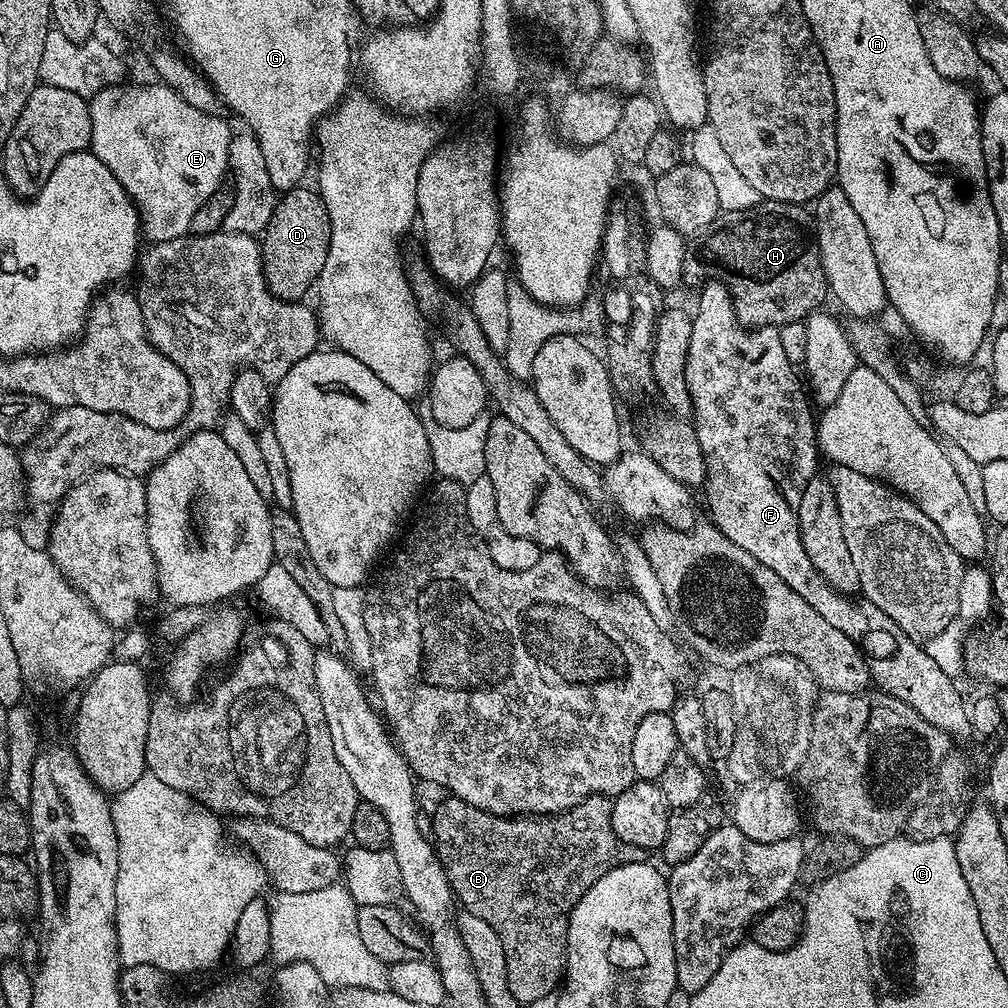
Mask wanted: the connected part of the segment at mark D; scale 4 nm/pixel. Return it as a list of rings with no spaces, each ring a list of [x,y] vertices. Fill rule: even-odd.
[[[297,186],[289,192],[283,193],[277,199],[276,209],[270,222],[264,227],[260,253],[264,263],[264,276],[268,279],[268,288],[279,300],[305,299],[308,291],[317,287],[322,266],[326,266],[326,254],[330,254],[330,214],[326,210],[326,202],[321,198],[319,191],[312,192],[305,186]]]

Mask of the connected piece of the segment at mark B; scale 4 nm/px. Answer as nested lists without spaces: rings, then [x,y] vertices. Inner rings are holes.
[[[449,795],[447,799],[442,801],[431,813],[432,833],[430,839],[435,847],[436,857],[440,859],[442,870],[452,887],[453,897],[459,903],[460,900],[464,903],[462,905],[463,911],[482,918],[482,922],[490,922],[490,926],[494,926],[494,934],[498,934],[498,938],[502,938],[502,950],[506,954],[506,982],[510,982],[510,994],[514,994],[514,998],[519,1004],[528,1006],[528,1004],[536,1004],[539,1000],[546,999],[548,995],[551,997],[561,987],[564,970],[568,966],[568,923],[574,906],[578,906],[578,902],[582,902],[582,894],[586,894],[586,890],[590,890],[590,886],[594,886],[594,882],[598,882],[598,878],[610,874],[610,870],[627,864],[645,863],[650,856],[649,849],[630,846],[626,842],[622,842],[622,838],[618,838],[618,834],[614,834],[612,800],[607,796],[591,796],[583,800],[578,806],[560,812],[557,816],[514,817],[499,816],[493,812],[478,810],[478,806],[470,806],[470,802],[460,800],[454,795]]]

